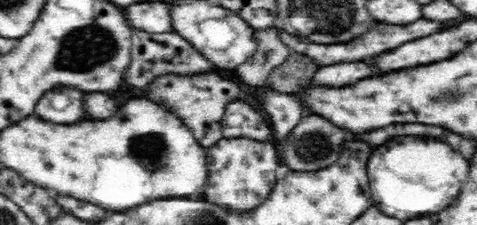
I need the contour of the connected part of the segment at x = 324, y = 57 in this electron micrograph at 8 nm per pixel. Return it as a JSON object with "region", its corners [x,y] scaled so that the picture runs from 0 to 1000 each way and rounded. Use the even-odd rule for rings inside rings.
{"region":[[[883,80],[866,107],[853,107],[853,116],[824,116],[824,107],[795,107],[790,124],[778,124],[769,151],[761,151],[753,178],[736,178],[736,196],[715,196],[715,204],[673,204],[673,196],[639,196],[639,187],[627,187],[614,151],[606,151],[602,133],[585,133],[585,178],[610,222],[610,231],[627,231],[627,240],[639,240],[648,249],[652,267],[665,267],[665,276],[677,276],[677,284],[702,284],[702,276],[740,276],[740,267],[757,267],[757,258],[774,258],[774,249],[786,249],[786,240],[799,240],[803,222],[816,222],[816,213],[832,213],[866,169],[887,169],[887,160],[904,160],[925,142],[929,124],[937,116],[937,98],[925,98],[925,89],[895,89],[895,80]]]}

